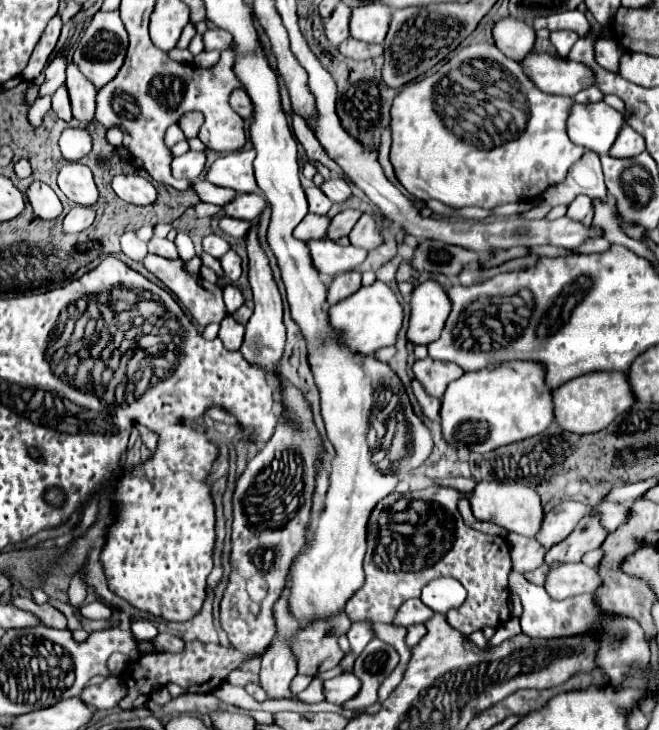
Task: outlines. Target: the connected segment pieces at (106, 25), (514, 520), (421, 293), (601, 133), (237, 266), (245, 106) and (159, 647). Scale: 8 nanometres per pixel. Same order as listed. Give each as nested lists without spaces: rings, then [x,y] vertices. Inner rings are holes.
[[[98,11],[88,27],[84,29],[80,41],[76,43],[72,61],[80,67],[80,71],[96,85],[96,89],[102,89],[108,81],[116,77],[126,57],[126,29],[122,25],[118,11]]]
[[[482,481],[474,487],[470,505],[472,505],[476,519],[492,521],[504,527],[506,531],[518,533],[524,537],[536,537],[536,533],[542,527],[542,519],[544,519],[544,509],[542,509],[538,493],[526,485],[500,485],[494,481]]]
[[[434,279],[420,283],[412,293],[412,315],[408,327],[408,341],[416,345],[428,345],[440,331],[452,311],[452,301],[448,299],[448,291]]]
[[[604,101],[580,105],[574,103],[568,117],[568,137],[598,155],[606,155],[624,127],[624,115]]]
[[[228,251],[222,259],[222,269],[224,269],[224,275],[232,281],[238,281],[240,275],[242,275],[242,259],[236,251]]]
[[[234,91],[232,97],[230,97],[230,105],[232,105],[232,109],[234,109],[242,119],[246,119],[246,121],[252,119],[254,107],[252,107],[252,99],[248,97],[246,91]]]
[[[160,633],[150,643],[156,651],[182,651],[184,649],[184,641],[172,633]]]

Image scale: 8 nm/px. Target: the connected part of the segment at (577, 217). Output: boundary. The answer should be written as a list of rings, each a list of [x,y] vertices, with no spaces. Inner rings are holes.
[[[578,195],[578,197],[568,205],[566,217],[574,219],[574,221],[578,221],[578,223],[590,225],[590,223],[592,223],[592,207],[590,207],[590,199],[584,197],[584,195]]]

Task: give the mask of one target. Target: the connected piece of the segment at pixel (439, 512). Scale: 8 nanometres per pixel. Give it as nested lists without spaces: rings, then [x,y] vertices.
[[[428,487],[402,495],[392,493],[374,507],[368,521],[368,553],[364,559],[366,581],[346,603],[346,613],[352,621],[392,623],[400,605],[412,597],[420,597],[422,587],[434,577],[454,577],[468,591],[464,609],[446,613],[448,625],[462,635],[470,635],[482,627],[498,629],[510,619],[510,545],[504,537],[484,535],[464,525],[458,511],[458,501],[462,497],[462,491],[450,487]]]

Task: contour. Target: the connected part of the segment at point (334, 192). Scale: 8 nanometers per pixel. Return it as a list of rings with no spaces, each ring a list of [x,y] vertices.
[[[332,177],[332,179],[324,181],[322,191],[324,191],[326,197],[328,197],[330,201],[334,201],[334,203],[342,203],[342,201],[346,201],[346,199],[352,195],[350,185],[348,185],[344,179],[340,179],[340,177]]]

